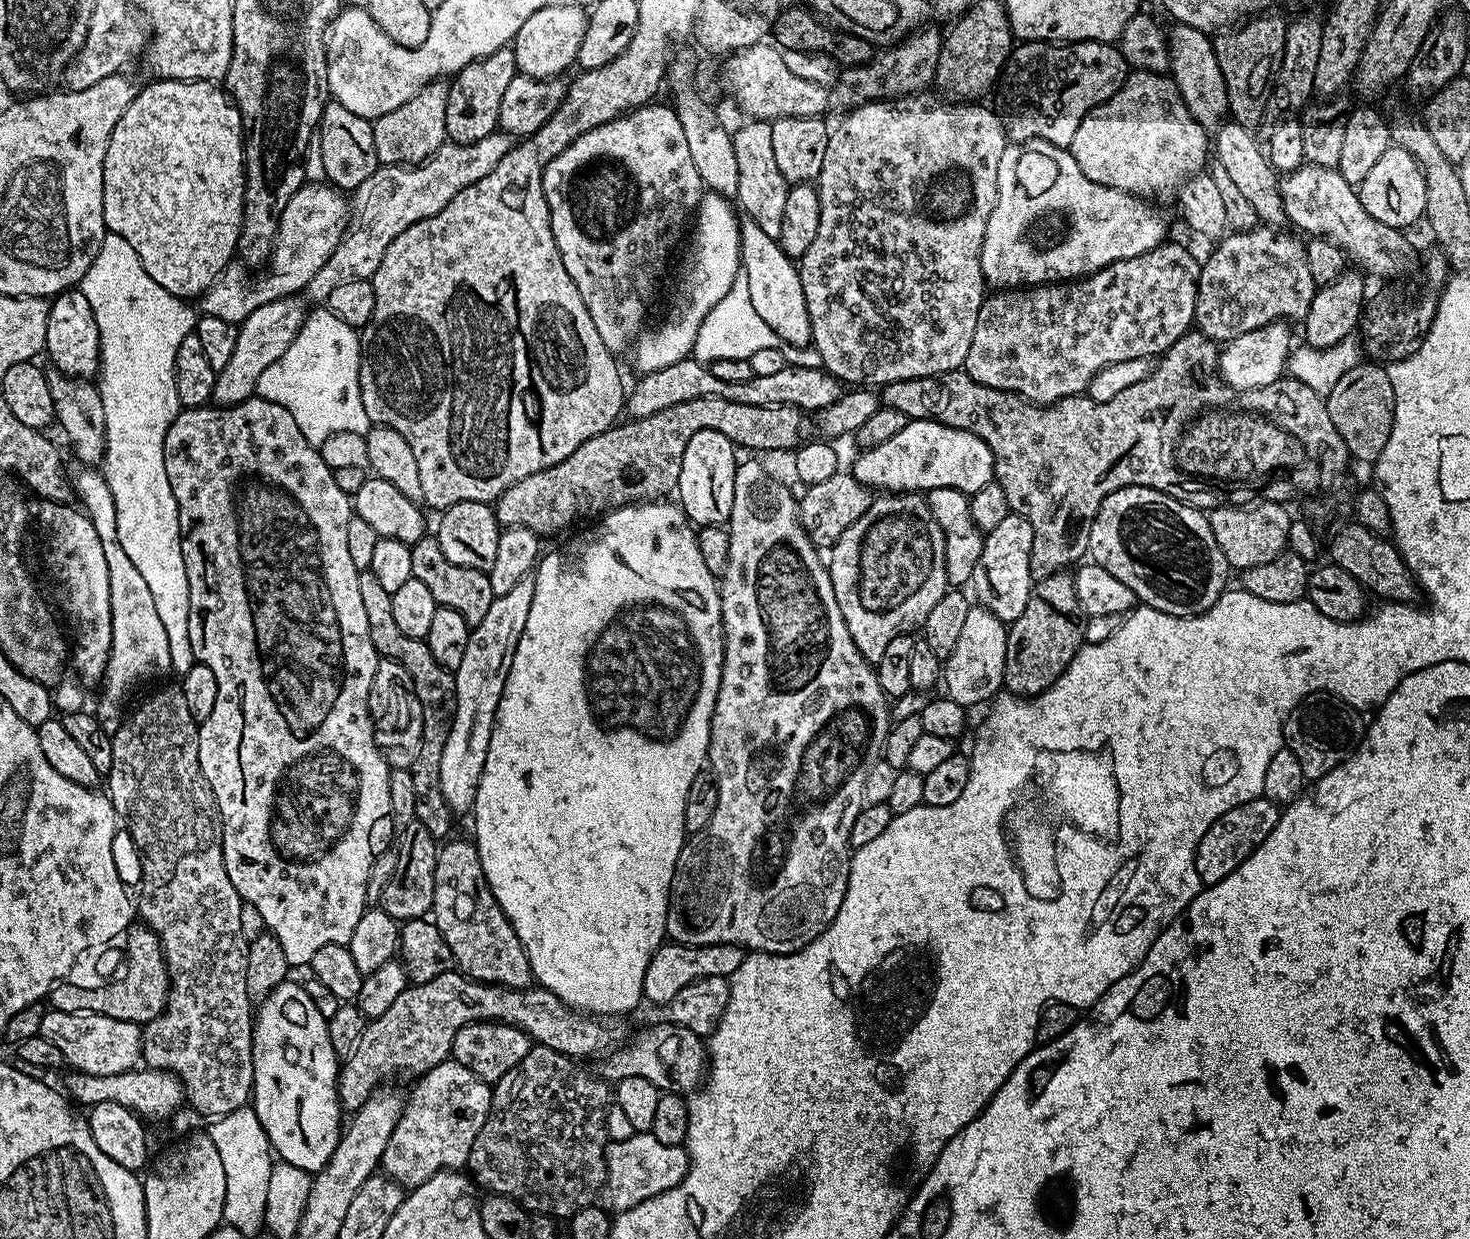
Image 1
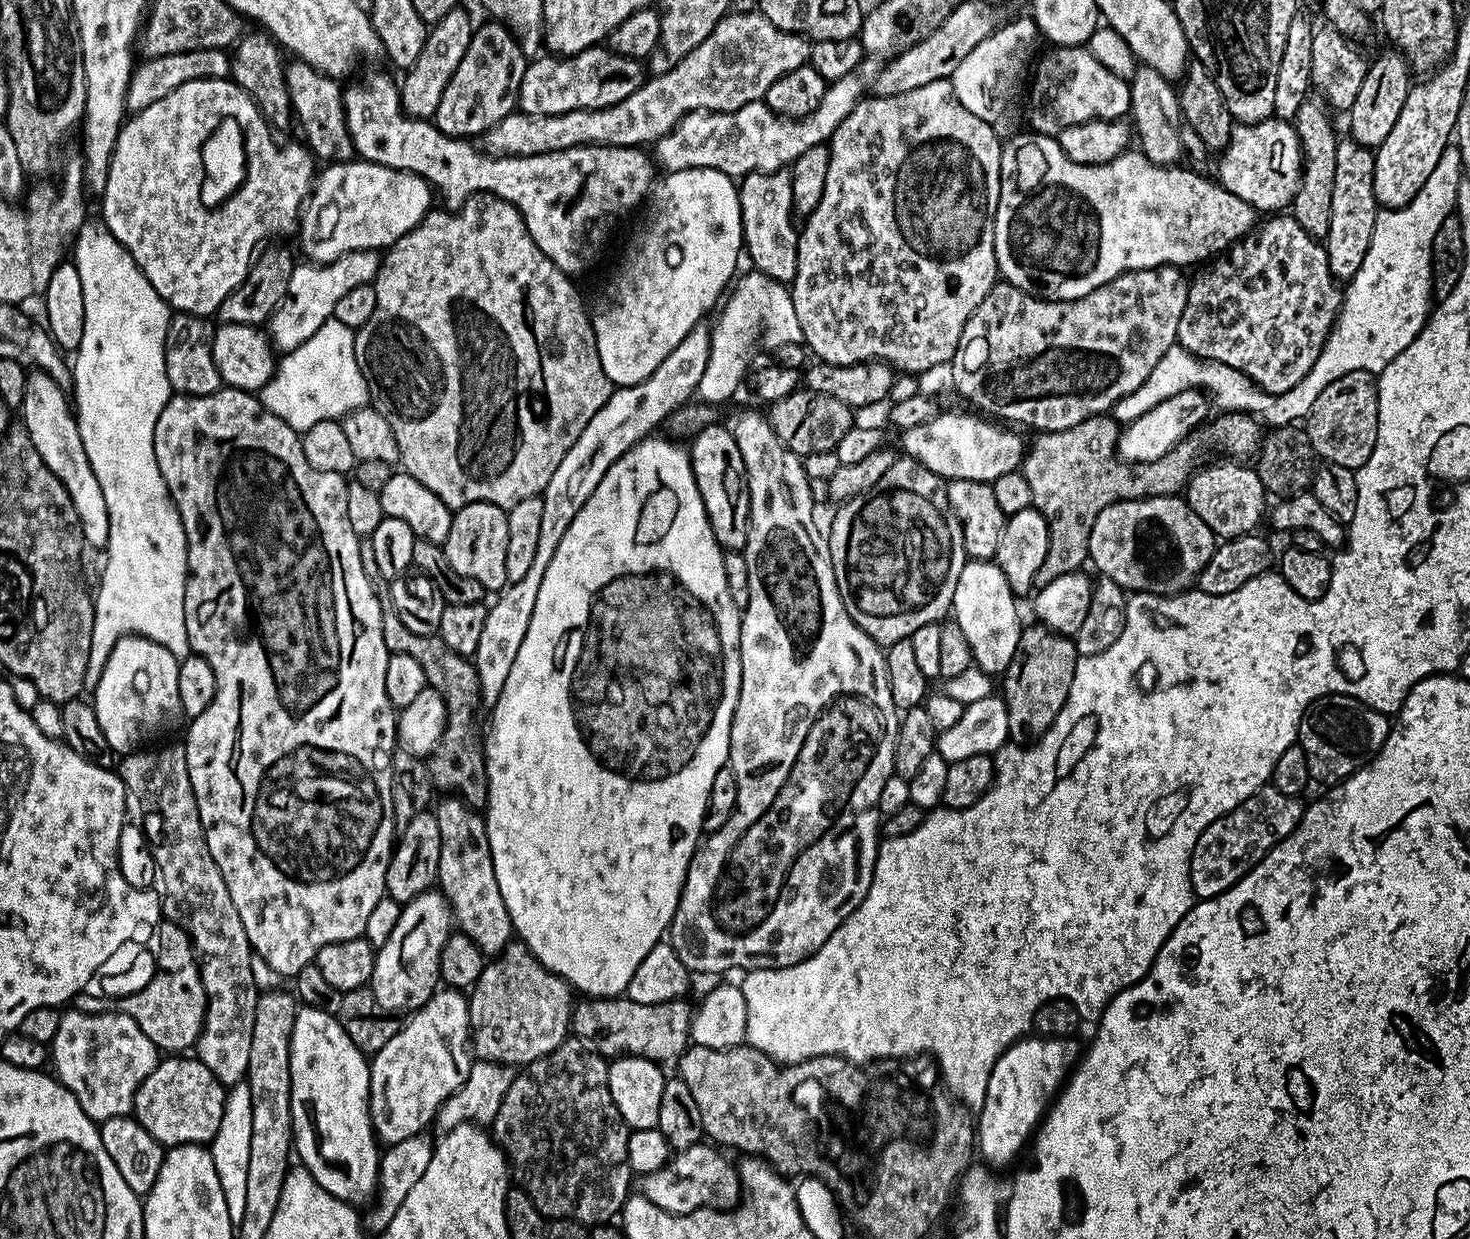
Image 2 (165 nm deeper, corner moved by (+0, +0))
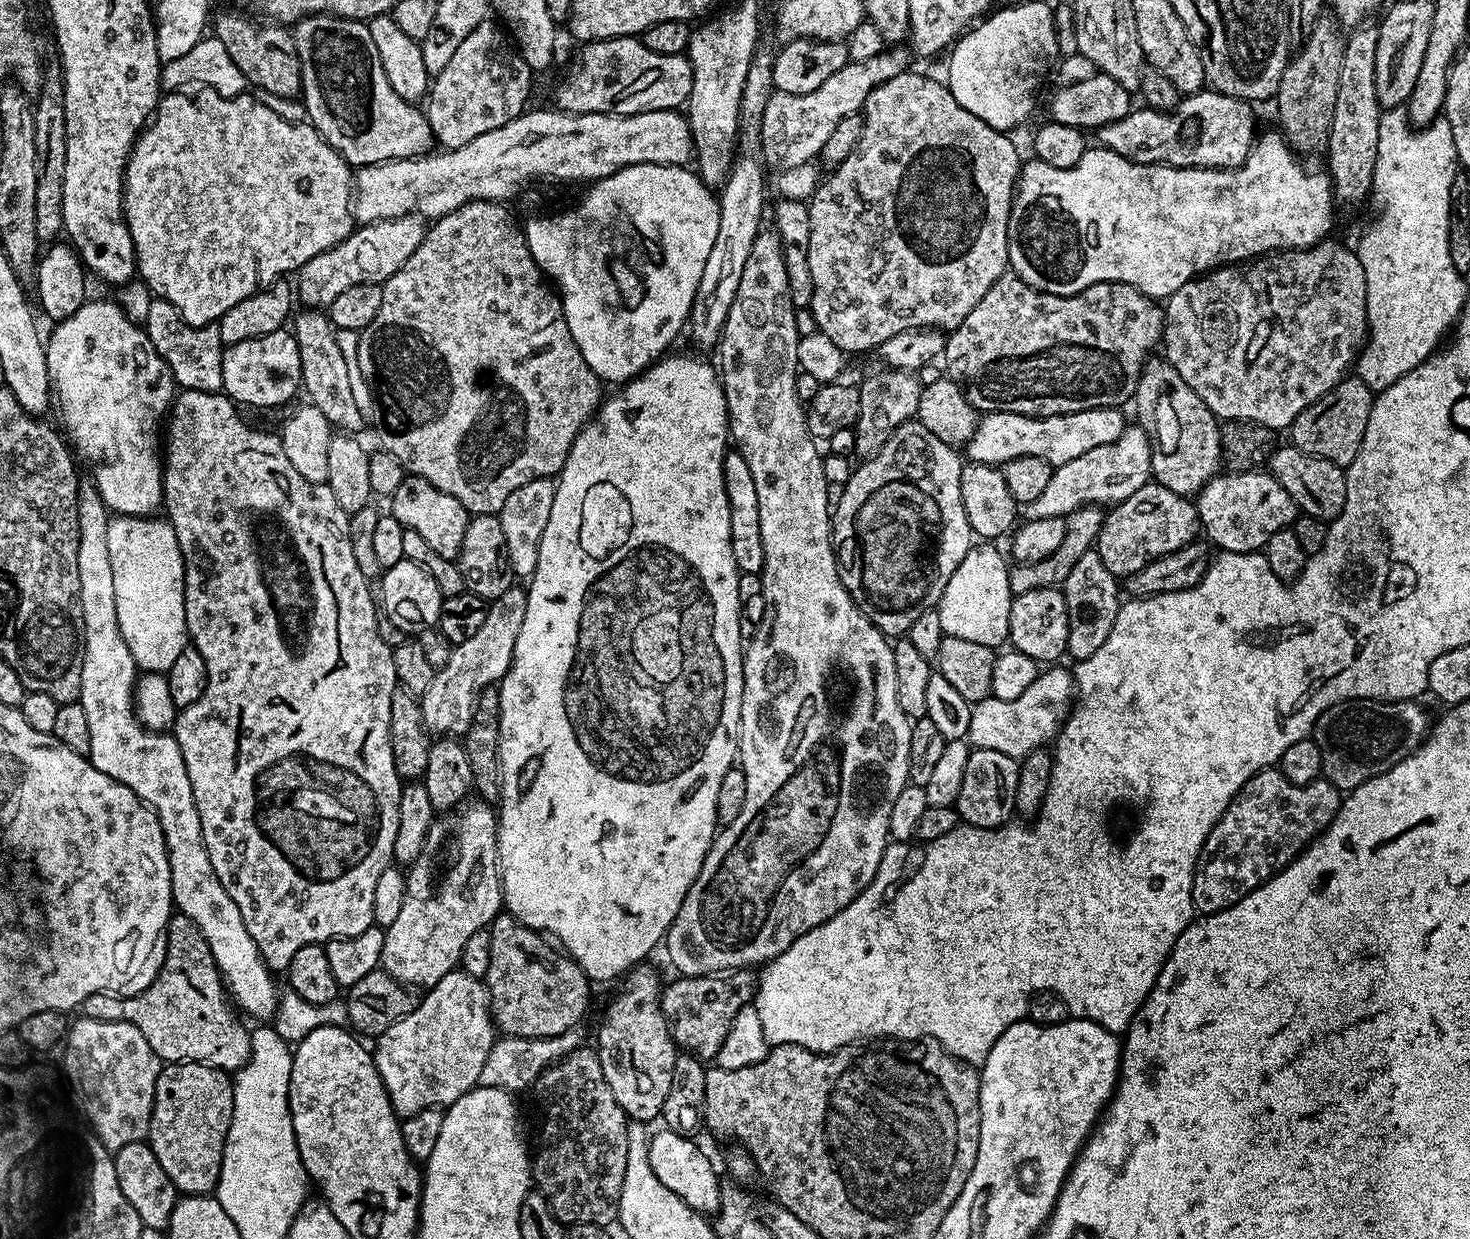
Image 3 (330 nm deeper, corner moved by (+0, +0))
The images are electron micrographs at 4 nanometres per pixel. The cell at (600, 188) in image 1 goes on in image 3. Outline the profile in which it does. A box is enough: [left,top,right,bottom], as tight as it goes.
[291,16,434,166]

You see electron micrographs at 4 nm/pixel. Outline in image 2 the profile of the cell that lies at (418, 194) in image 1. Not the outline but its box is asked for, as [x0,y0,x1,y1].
[483,10,812,156]

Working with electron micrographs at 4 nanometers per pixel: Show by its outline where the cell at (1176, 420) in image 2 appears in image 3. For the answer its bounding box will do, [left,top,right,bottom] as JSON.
[1022,426,1152,520]

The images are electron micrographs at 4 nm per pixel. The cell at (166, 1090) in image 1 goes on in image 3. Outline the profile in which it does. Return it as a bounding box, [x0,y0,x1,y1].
[147,1062,234,1196]

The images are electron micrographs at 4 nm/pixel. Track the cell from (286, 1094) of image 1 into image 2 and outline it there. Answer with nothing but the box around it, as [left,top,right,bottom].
[290,1007,381,1206]

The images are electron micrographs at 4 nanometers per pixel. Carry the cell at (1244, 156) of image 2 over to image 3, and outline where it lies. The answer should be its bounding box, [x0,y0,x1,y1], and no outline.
[1095,90,1257,168]

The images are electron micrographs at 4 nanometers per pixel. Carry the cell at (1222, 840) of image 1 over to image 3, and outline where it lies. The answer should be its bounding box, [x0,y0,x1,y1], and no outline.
[1192,767,1342,913]

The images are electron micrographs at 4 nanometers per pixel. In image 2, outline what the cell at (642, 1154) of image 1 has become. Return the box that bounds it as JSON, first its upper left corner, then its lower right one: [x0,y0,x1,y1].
[643,1142,742,1216]

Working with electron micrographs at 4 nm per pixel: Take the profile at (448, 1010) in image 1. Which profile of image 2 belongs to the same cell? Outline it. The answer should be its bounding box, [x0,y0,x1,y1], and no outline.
[571,996,693,1061]

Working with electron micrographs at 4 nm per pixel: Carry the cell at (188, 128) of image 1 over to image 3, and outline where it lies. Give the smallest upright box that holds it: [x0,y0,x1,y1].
[124,87,354,328]

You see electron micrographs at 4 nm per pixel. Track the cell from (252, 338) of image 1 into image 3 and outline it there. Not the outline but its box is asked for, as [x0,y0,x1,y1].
[294,216,426,309]

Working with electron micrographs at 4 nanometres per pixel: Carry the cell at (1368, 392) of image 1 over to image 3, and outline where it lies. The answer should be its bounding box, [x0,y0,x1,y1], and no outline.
[1290,380,1373,466]

